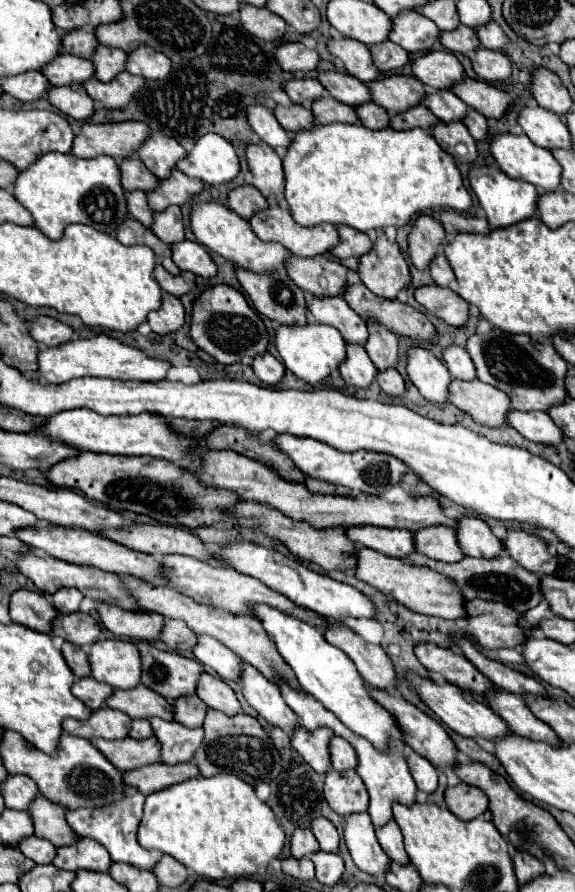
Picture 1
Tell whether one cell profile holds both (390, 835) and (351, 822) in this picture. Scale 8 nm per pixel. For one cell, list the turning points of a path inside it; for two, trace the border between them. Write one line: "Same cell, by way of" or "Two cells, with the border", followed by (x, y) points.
Two cells, with the border (375, 828), (377, 842), (380, 842), (382, 849), (385, 851), (385, 854), (388, 855), (388, 857), (392, 861)

